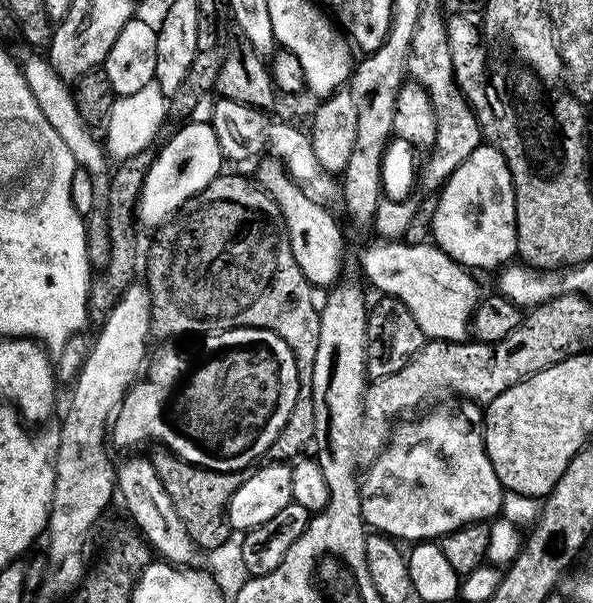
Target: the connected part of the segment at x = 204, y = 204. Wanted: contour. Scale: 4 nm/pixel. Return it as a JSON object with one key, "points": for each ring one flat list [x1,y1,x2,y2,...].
{"points":[[222,172,203,191,188,197,176,213,162,225,156,226,153,242,149,245,149,262,145,265,145,277,151,299,151,329,161,337,173,337,176,333,193,333,206,327,232,327,254,325,257,329,270,329,279,335,292,349,297,373,297,397,295,407,266,453,269,461,286,462,296,458,308,442,316,438,313,377,315,354,318,351,319,323,321,315,318,302,313,302,314,286,295,263,291,243,281,218,280,208,259,187,256,180,248,181,237,173]]}

